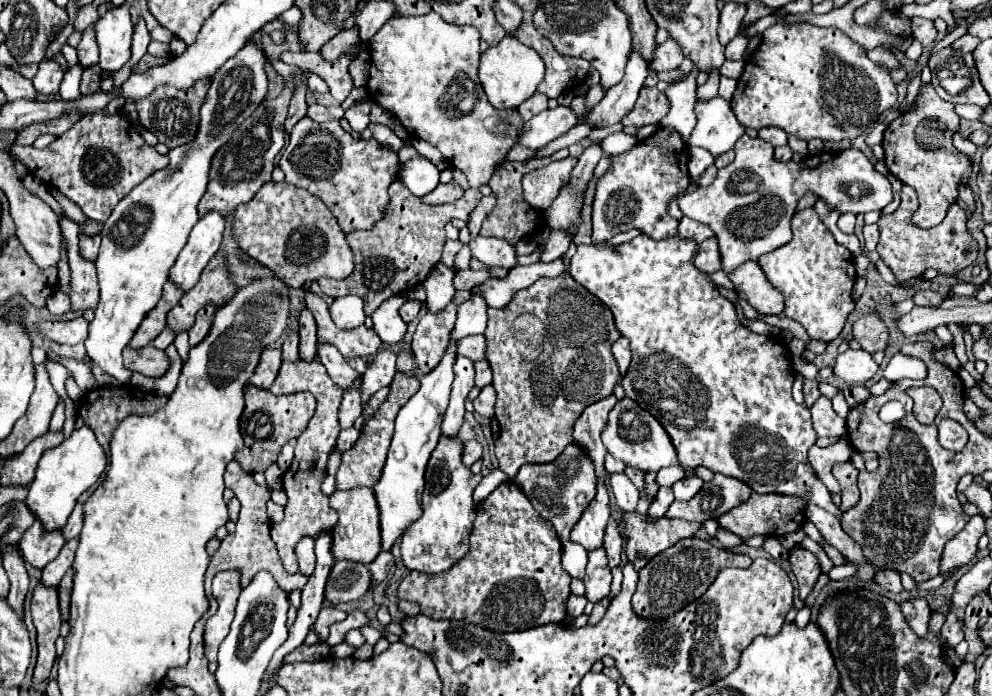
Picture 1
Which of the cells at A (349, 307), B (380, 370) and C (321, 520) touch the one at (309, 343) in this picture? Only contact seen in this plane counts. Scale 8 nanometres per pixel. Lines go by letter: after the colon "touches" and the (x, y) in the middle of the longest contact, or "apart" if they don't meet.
A: apart
B: apart
C: touches (306, 360)

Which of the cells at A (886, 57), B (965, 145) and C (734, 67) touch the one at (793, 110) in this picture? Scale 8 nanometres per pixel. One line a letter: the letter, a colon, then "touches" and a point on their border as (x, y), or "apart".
A: touches (874, 62)
B: apart
C: touches (743, 70)

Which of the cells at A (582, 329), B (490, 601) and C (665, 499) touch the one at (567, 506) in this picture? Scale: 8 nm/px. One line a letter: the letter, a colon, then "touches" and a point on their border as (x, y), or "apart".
A: touches (541, 463)
B: touches (537, 511)
C: apart

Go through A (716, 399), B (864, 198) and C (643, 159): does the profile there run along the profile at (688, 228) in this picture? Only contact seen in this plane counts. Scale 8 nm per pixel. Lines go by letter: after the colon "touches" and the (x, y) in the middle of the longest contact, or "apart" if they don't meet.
A: touches (687, 238)
B: touches (700, 222)
C: touches (677, 227)

